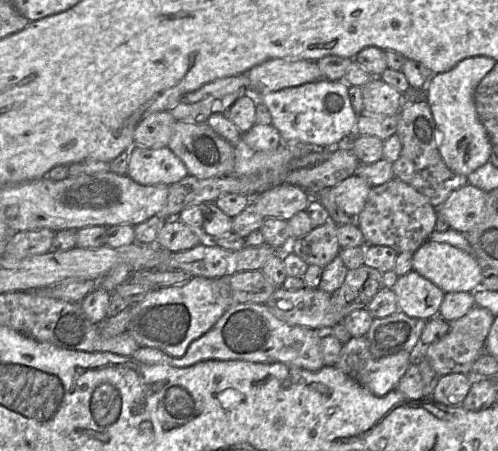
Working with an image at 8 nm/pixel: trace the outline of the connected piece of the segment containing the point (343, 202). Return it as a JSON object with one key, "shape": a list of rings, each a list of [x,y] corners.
{"shape":[[[349,176],[329,188],[331,201],[347,215],[357,217],[365,207],[372,186],[362,177]]]}

